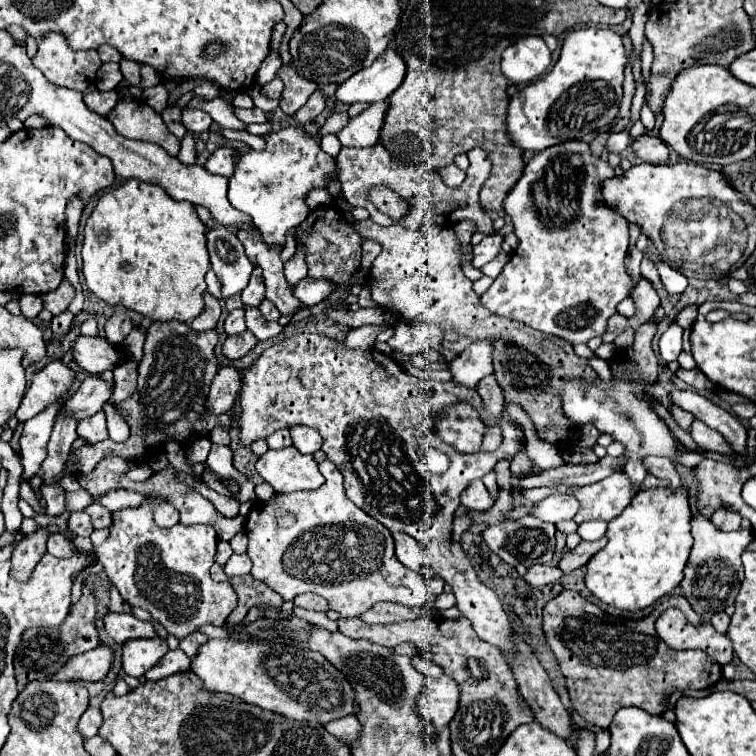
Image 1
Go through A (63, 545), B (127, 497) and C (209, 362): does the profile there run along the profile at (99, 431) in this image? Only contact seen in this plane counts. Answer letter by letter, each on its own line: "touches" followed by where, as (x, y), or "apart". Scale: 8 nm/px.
A: apart
B: apart
C: touches (96, 442)

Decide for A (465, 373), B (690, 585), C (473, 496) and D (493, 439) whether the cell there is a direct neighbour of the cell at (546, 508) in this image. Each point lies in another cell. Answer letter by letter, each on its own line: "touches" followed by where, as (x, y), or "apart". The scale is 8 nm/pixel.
A: apart
B: apart
C: apart
D: apart

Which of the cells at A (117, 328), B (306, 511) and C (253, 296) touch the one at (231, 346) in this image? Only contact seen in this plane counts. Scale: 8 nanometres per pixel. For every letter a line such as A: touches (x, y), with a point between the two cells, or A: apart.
A: apart
B: apart
C: apart

